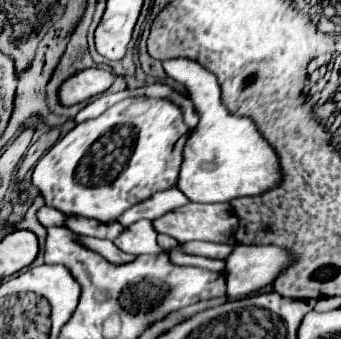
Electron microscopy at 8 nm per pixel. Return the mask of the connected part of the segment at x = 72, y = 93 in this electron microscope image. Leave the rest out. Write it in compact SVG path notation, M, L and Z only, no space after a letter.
M82 70L68 78L60 88L60 102L64 106L78 104L92 96L106 92L116 80L116 74L106 70Z

